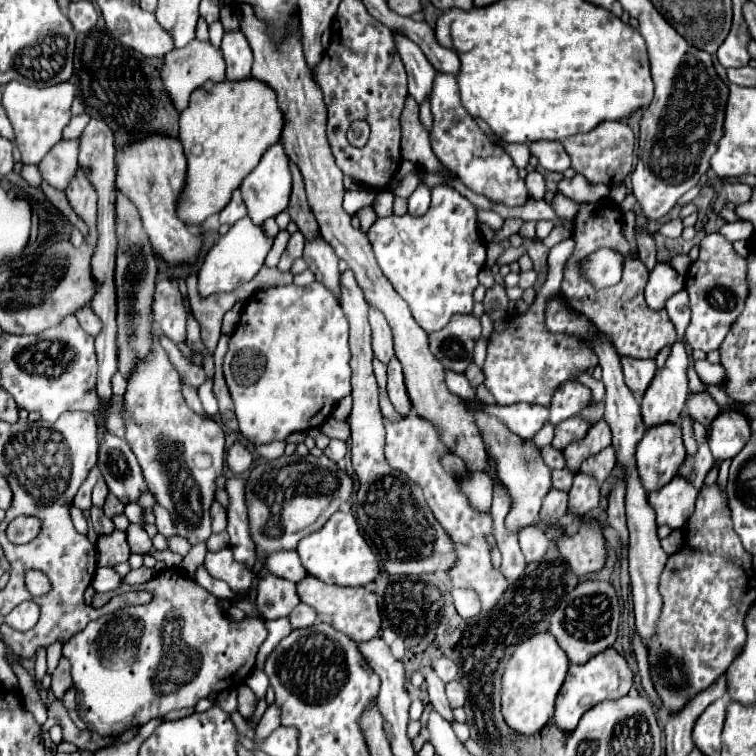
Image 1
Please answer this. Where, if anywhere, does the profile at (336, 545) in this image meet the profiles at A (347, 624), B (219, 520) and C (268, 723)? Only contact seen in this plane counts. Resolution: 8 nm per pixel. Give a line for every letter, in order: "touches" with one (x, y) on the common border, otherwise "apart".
A: touches (333, 583)
B: apart
C: apart

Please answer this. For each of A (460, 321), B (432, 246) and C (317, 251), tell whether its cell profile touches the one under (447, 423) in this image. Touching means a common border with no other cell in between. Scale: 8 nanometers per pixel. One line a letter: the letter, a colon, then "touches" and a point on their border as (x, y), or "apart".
A: touches (433, 354)
B: touches (393, 286)
C: touches (329, 244)

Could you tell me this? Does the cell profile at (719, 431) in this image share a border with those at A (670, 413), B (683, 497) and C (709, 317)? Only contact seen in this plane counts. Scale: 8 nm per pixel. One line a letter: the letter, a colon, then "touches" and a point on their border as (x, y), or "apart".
A: apart
B: apart
C: apart

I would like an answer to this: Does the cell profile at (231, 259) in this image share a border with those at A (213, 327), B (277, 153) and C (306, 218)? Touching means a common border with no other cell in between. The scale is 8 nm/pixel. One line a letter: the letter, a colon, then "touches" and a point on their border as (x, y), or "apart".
A: touches (197, 289)
B: touches (253, 221)
C: apart

